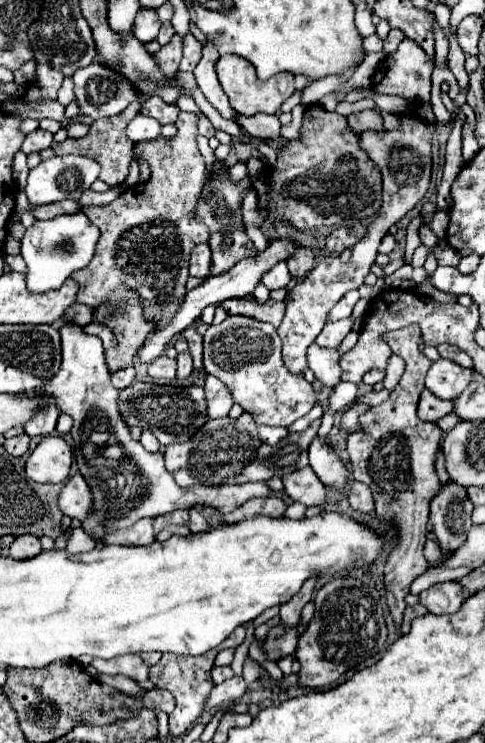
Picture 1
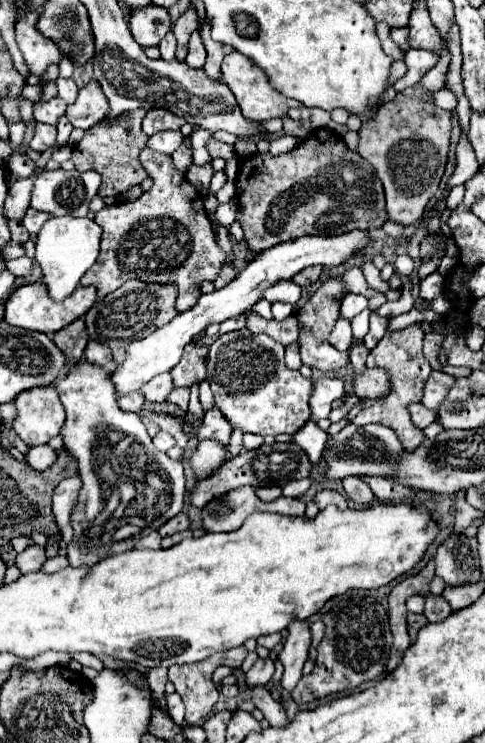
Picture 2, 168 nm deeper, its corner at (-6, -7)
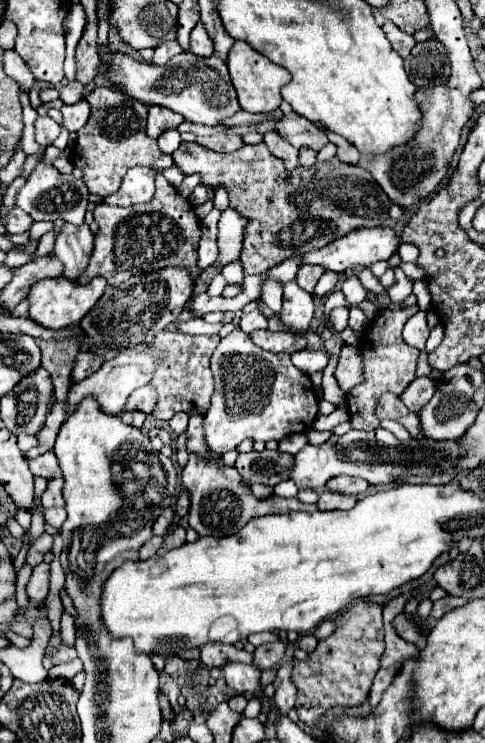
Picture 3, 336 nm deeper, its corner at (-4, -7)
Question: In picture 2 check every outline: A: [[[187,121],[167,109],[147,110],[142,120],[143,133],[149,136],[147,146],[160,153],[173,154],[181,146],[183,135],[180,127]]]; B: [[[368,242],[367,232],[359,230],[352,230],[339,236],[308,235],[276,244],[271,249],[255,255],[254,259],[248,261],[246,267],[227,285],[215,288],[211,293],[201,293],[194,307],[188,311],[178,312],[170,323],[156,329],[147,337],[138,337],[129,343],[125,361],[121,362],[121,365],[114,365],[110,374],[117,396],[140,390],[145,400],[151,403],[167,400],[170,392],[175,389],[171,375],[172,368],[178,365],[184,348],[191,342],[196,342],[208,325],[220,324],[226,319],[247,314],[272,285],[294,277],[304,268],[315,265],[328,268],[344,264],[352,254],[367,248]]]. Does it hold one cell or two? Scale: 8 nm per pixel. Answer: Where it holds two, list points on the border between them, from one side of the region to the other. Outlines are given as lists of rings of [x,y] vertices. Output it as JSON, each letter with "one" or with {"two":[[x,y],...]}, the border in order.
{"A":{"two":[[178,130],[160,130],[149,136]]},"B":{"two":[[170,372],[164,371],[154,375],[138,389]]}}

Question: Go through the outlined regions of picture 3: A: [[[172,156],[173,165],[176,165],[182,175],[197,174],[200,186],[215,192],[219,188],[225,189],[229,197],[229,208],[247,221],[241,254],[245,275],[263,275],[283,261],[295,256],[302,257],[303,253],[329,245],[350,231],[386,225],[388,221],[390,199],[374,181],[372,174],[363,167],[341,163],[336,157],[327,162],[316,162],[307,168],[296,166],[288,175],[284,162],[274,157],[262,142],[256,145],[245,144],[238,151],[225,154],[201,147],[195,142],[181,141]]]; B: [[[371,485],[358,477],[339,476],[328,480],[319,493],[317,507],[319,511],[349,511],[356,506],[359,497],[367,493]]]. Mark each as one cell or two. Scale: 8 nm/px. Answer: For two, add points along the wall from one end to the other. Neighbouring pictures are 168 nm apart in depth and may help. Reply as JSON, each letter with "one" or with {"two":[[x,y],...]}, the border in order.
{"A":"one","B":{"two":[[324,489],[344,494],[353,494],[358,497]]}}

